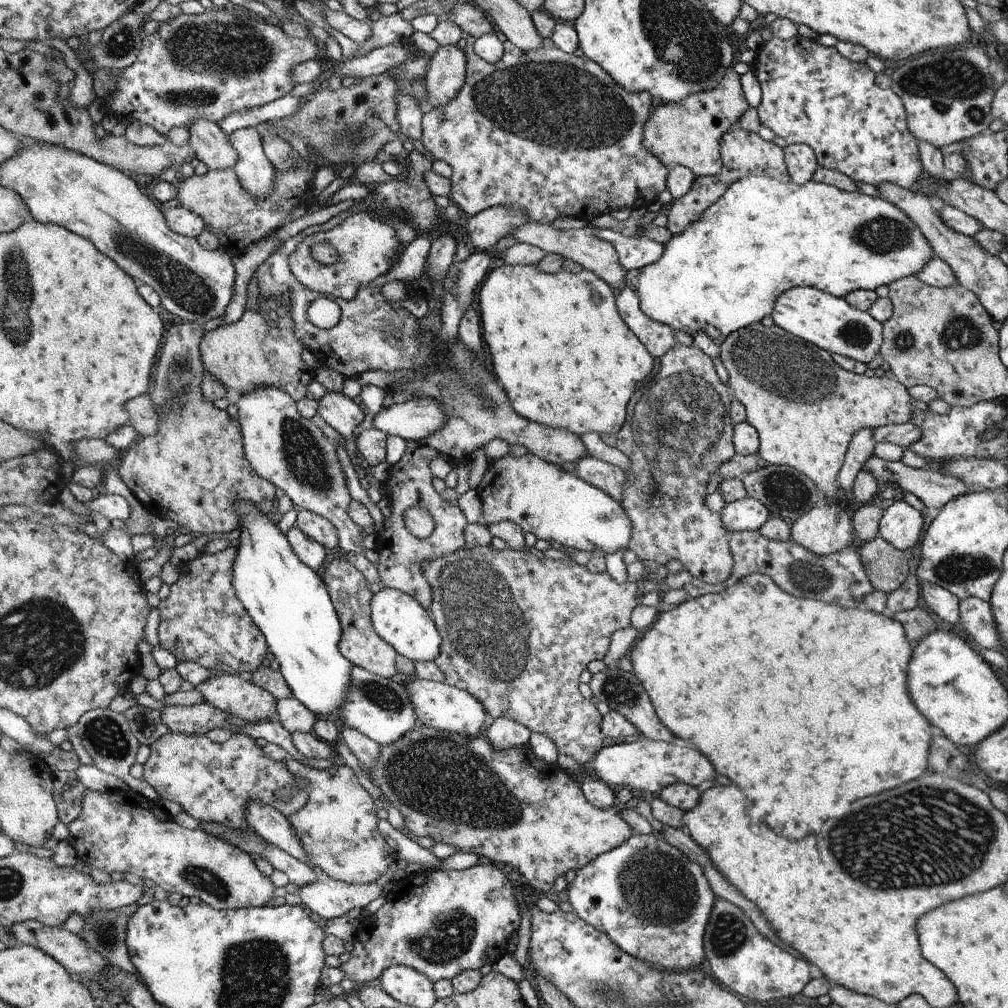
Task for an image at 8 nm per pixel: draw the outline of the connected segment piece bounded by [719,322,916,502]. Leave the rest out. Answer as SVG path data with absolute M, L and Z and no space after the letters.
M760 322L746 325L731 332L719 347L722 364L729 376L726 384L745 406L746 422L758 431L759 455L768 465L794 467L796 471L809 476L817 484L824 501L840 500L838 473L853 436L866 427L908 423L911 412L916 409L910 403L912 398L907 388L896 379L866 377L845 371L837 366L828 351L807 343L776 324L770 327Z

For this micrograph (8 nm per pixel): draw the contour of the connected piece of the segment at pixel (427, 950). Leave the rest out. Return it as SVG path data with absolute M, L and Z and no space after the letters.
M476 863L472 868L467 869L426 869L420 870L419 872L407 874L403 879L400 879L394 883L390 892L385 896L386 903L383 904L376 913L371 914L367 917L361 918L357 926L354 926L356 930L353 940L353 950L350 953L350 959L342 963L339 968L344 970L346 973L345 978L356 982L356 988L364 986L364 984L370 983L371 980L376 981L377 978L382 974L385 968L390 965L404 965L407 967L412 967L415 971L429 978L433 983L441 980L451 981L455 976L458 976L464 971L475 971L482 968L482 966L488 966L488 964L493 965L498 958L500 958L504 953L509 952L509 937L518 931L520 926L520 914L518 914L518 906L516 905L516 897L513 893L512 879L508 879L504 876L501 870L496 868L492 863L478 864Z

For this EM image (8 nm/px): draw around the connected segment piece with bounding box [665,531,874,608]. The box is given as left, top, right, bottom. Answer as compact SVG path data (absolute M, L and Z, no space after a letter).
M758 531L735 532L730 536L729 547L733 556L733 569L730 578L724 582L711 585L683 570L679 574L669 574L665 583L670 589L685 590L688 598L696 598L708 593L722 592L734 586L742 577L760 573L768 575L790 595L830 602L844 608L858 607L874 589L866 576L860 555L852 547L828 556L818 556L794 540L770 540Z

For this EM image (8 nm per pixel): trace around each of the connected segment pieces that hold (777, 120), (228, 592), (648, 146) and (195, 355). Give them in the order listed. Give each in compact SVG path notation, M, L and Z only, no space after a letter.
M799 34L789 39L770 36L766 39L765 43L765 46L756 52L755 65L752 69L761 86L761 103L755 109L757 110L759 121L762 126L770 128L776 136L782 136L788 145L794 143L808 144L815 152L820 167L840 171L854 182L866 182L866 184L872 184L872 186L876 188L880 183L894 183L902 188L914 188L923 170L923 164L917 147L918 140L908 128L907 114L902 104L902 99L900 99L891 88L885 90L879 88L874 81L876 80L876 73L872 71L865 62L852 62L844 58L836 47L826 47L819 44L817 40L802 37Z
M237 547L216 552L215 554L198 553L198 557L182 563L179 568L179 578L172 586L166 600L161 600L158 606L160 624L157 628L160 646L174 653L182 661L196 661L215 673L220 667L231 669L236 673L256 670L262 665L269 647L261 629L254 624L249 612L238 600L233 587L233 564L237 558Z
M730 68L714 88L689 94L677 103L655 104L643 128L642 146L668 168L674 165L685 166L695 174L696 178L718 174L722 166L720 152L722 135L738 125L739 118L748 107L741 85L741 76Z
M183 322L167 330L166 338L163 340L162 350L158 353L158 360L155 360L153 364L154 376L151 380L149 392L153 409L157 412L159 420L157 430L153 435L137 438L136 442L129 446L130 449L126 452L126 456L122 458L122 463L117 469L121 479L132 491L132 494L134 494L151 514L158 516L158 518L170 518L170 520L178 522L184 529L187 529L187 532L193 534L193 536L214 534L214 532L229 533L234 529L238 529L241 521L239 520L239 513L235 506L242 501L252 501L263 513L268 514L270 510L272 510L272 506L274 506L275 485L255 472L253 465L251 465L250 461L245 457L244 437L241 433L240 421L228 416L226 410L221 410L214 406L213 399L202 400L202 383L205 382L207 373L205 362L201 359L201 350L198 350L200 340L204 338L202 329L203 327L200 324Z

